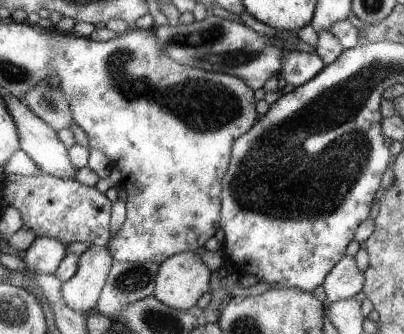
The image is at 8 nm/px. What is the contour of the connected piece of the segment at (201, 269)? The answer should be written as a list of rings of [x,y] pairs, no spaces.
[[[178,253],[159,264],[153,295],[166,306],[190,310],[210,290],[210,274],[198,254]]]

